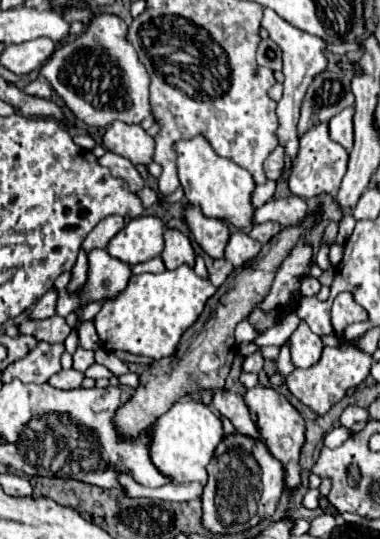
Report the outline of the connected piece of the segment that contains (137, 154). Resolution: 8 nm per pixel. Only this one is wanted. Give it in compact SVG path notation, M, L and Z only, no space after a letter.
M114 122L106 128L104 148L128 158L132 164L150 164L154 154L154 138L148 136L140 126Z

